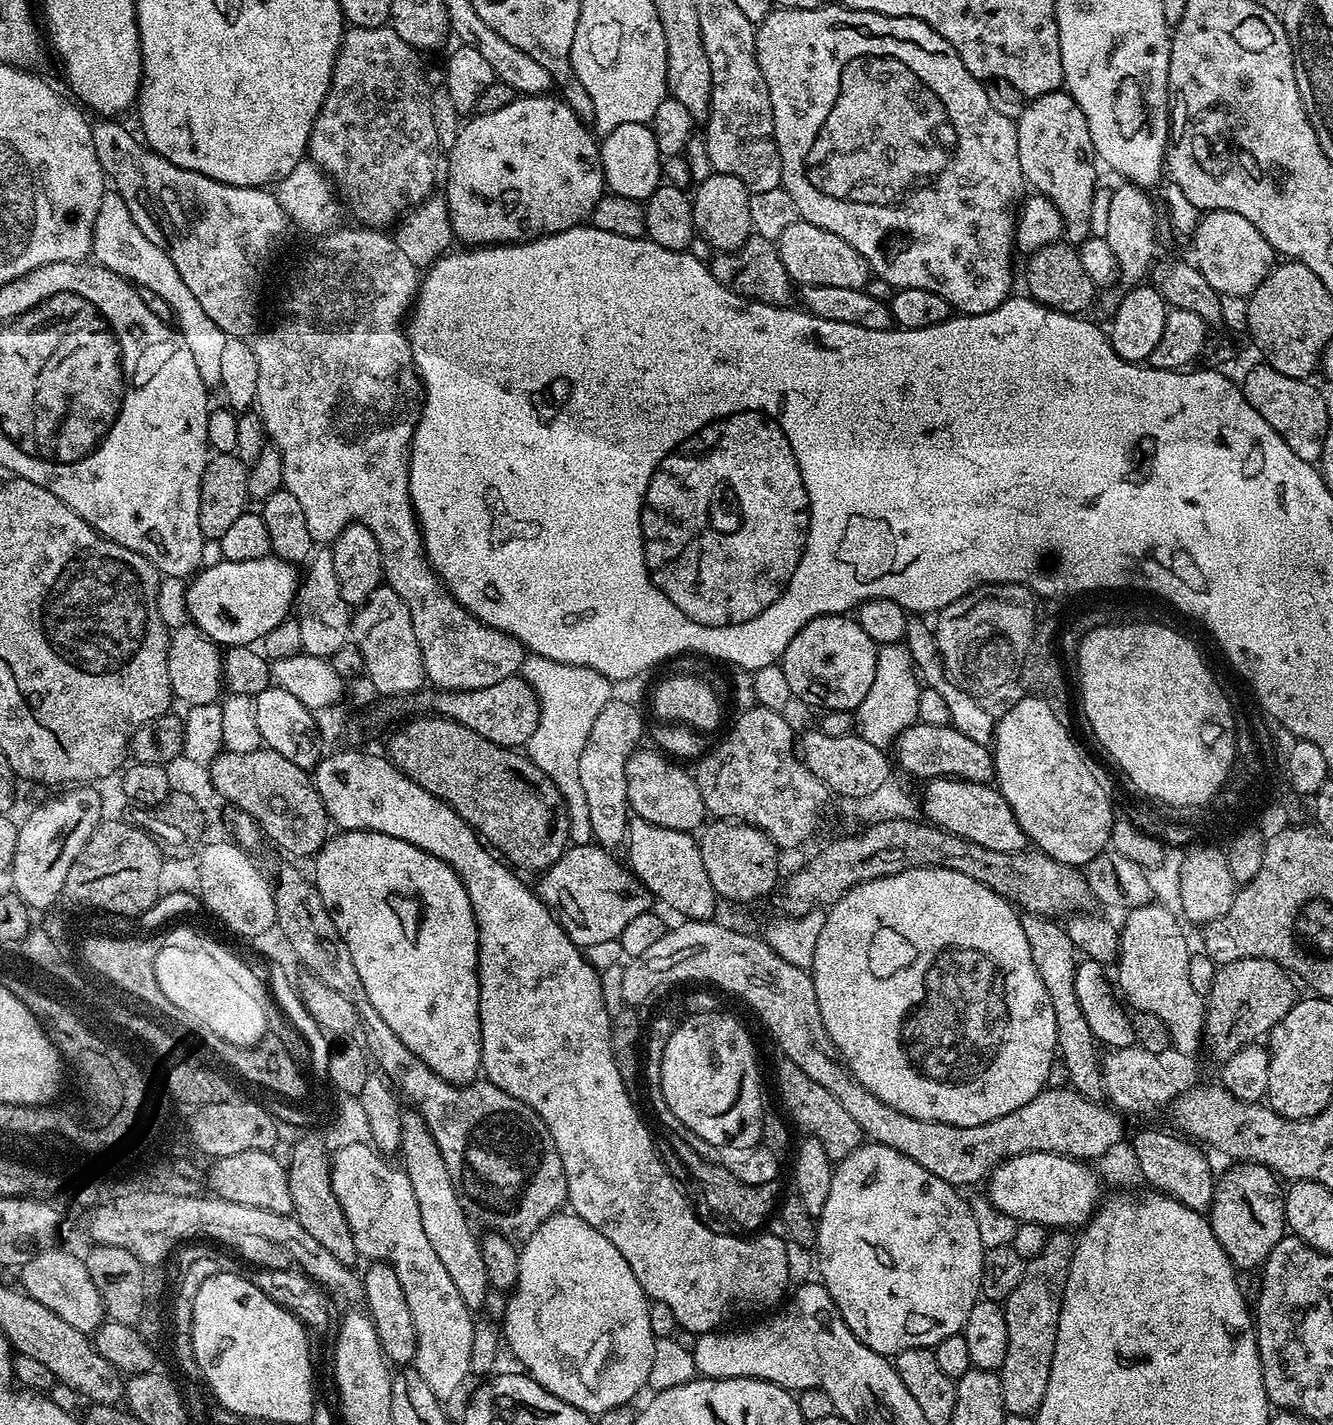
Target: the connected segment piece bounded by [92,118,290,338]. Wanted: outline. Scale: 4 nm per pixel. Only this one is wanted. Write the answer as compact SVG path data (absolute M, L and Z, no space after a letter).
M100 118L97 121L92 124L94 154L98 154L98 162L105 177L111 183L112 180L116 183L113 184L115 191L119 192L126 202L126 210L130 210L130 218L134 218L138 230L142 230L142 234L146 234L146 238L150 238L154 246L167 252L186 290L190 290L190 294L198 298L198 306L206 310L218 330L225 332L229 338L248 335L251 337L257 331L260 287L264 284L268 252L275 250L276 243L284 236L284 231L290 228L288 216L278 202L275 191L267 187L247 188L214 182L214 178L206 178L206 174L174 166L174 162L162 158L154 149L148 147L135 131L132 133L130 129L123 128L119 119Z

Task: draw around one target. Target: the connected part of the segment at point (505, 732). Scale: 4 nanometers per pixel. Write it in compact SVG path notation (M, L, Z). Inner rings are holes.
M519 675L502 678L502 682L494 682L494 686L482 686L482 690L465 692L436 690L431 694L433 695L431 711L435 715L461 723L462 726L474 730L475 734L489 739L500 747L516 750L527 745L528 739L538 726L540 703L536 692Z

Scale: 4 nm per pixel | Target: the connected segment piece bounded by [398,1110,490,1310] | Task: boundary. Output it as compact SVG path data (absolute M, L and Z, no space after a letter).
M404 1110L401 1111L400 1117L402 1118L402 1136L398 1156L402 1161L405 1174L410 1178L410 1186L414 1189L414 1198L418 1198L418 1214L422 1214L422 1230L426 1230L426 1238L430 1241L430 1246L434 1246L434 1254L438 1254L442 1266L446 1266L446 1274L450 1274L454 1286L458 1286L458 1294L462 1294L462 1302L466 1302L469 1310L483 1309L490 1295L488 1271L482 1262L482 1250L477 1233L472 1233L472 1228L468 1225L468 1216L464 1213L465 1201L457 1189L452 1172L446 1170L446 1162L442 1159L442 1152L438 1150L438 1146L419 1111Z

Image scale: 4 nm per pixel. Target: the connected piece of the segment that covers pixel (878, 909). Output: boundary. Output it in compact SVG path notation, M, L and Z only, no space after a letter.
M911 868L910 870L902 870L893 876L883 876L877 880L862 882L858 886L854 886L845 896L838 898L836 903L827 909L827 912L828 916L823 917L824 925L818 934L818 946L814 946L814 958L810 969L810 975L814 982L814 994L818 994L818 1010L822 1014L826 1034L831 1038L840 1059L852 1071L852 1077L858 1082L862 1082L862 1086L866 1086L866 1090L870 1090L870 1094L874 1094L882 1102L886 1102L886 1106L894 1106L894 1110L898 1110L902 1114L910 1114L910 1118L922 1118L930 1122L946 1122L950 1126L982 1126L986 1122L994 1122L994 1118L1002 1118L1002 1114L1010 1114L1010 1110L1018 1110L1018 1106L1026 1106L1026 1102L1030 1102L1030 1098L1034 1098L1048 1087L1050 1066L1058 1056L1054 1008L1051 1006L1050 994L1047 993L1039 974L1035 970L1034 961L1030 954L1030 945L1026 942L1025 931L1022 930L1021 913L1007 900L994 894L994 890L990 890L982 882L974 882L974 878L966 878L966 874L958 874L958 870Z

